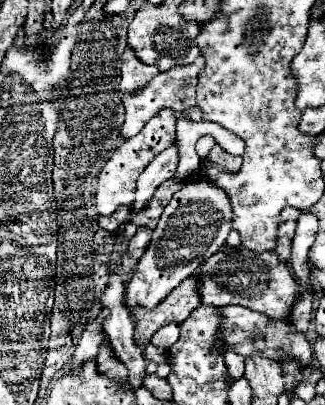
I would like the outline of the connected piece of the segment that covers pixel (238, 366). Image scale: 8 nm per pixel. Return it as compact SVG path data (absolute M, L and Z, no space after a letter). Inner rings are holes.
M229 348L229 350L227 350L227 354L225 354L225 362L227 362L227 370L231 372L231 374L229 374L231 380L237 380L237 378L243 376L245 358L239 356L239 354L235 352L235 348Z

